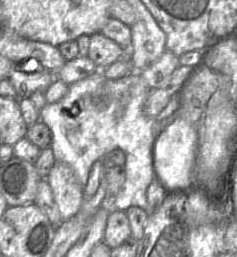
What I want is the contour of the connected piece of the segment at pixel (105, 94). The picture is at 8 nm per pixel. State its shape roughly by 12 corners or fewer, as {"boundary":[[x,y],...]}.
{"boundary":[[100,69],[39,111],[55,160],[82,187],[114,149],[111,209],[147,208],[155,180],[151,89]]}

